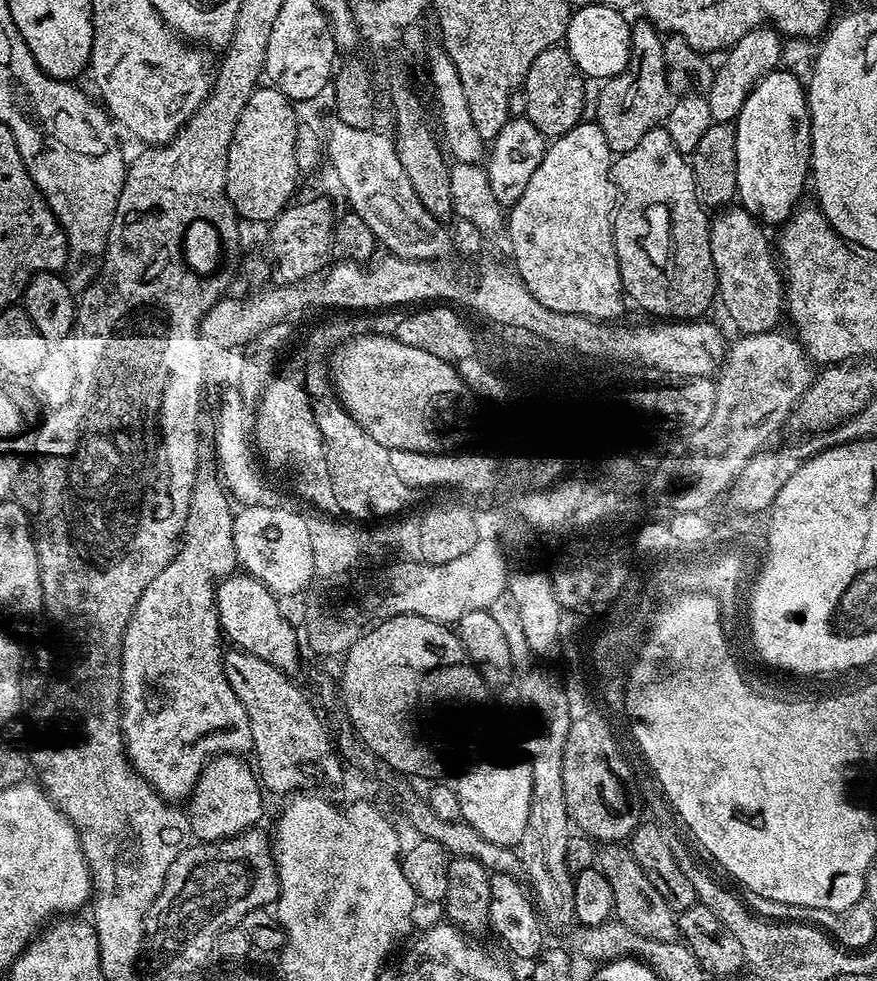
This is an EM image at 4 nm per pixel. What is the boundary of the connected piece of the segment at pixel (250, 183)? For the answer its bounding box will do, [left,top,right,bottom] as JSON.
[226,86,298,222]

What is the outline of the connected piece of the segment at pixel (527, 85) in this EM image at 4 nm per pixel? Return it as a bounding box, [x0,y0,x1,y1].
[522,46,585,138]

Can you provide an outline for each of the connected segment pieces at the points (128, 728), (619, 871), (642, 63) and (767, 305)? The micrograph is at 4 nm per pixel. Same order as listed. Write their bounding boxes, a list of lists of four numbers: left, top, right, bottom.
[[120,475,252,802],[596,842,679,942],[594,18,674,154],[708,206,786,336]]

